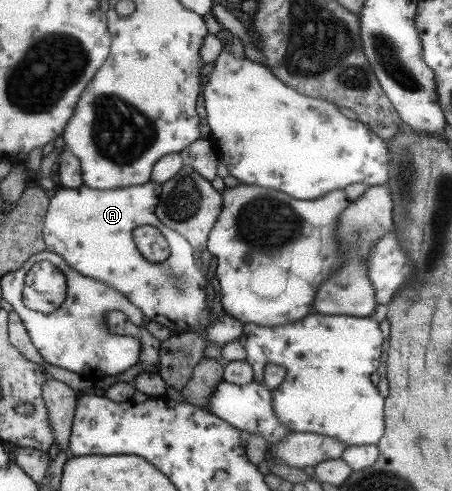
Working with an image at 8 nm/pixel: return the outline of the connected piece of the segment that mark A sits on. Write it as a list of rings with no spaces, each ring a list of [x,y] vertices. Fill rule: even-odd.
[[[146,183],[115,190],[96,190],[84,185],[75,189],[59,189],[49,199],[48,212],[44,218],[43,237],[47,251],[57,254],[72,269],[86,277],[103,281],[117,292],[123,293],[149,320],[157,326],[167,328],[171,334],[197,332],[207,326],[209,306],[205,302],[205,278],[195,268],[192,246],[187,238],[177,231],[167,228],[156,216],[156,206],[160,203],[161,185]],[[149,224],[156,228],[168,242],[169,257],[161,263],[144,260],[133,247],[134,229]]]

